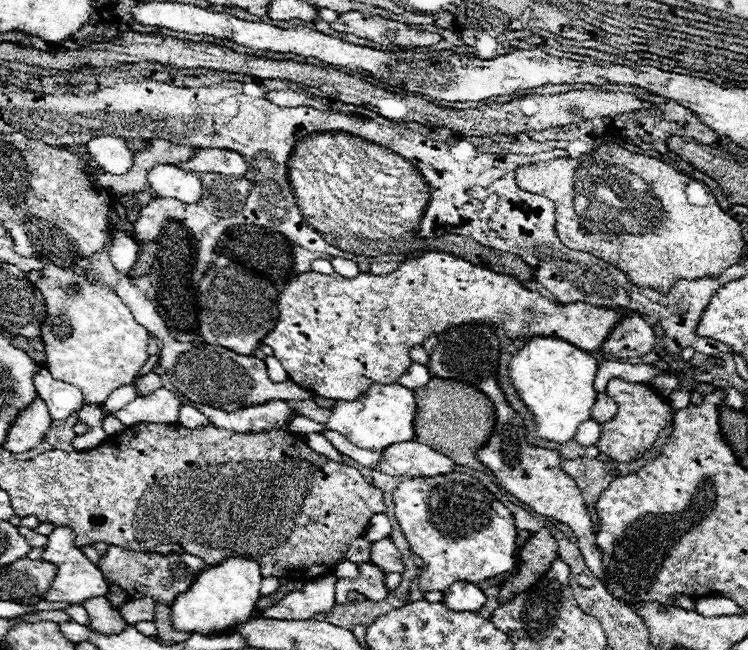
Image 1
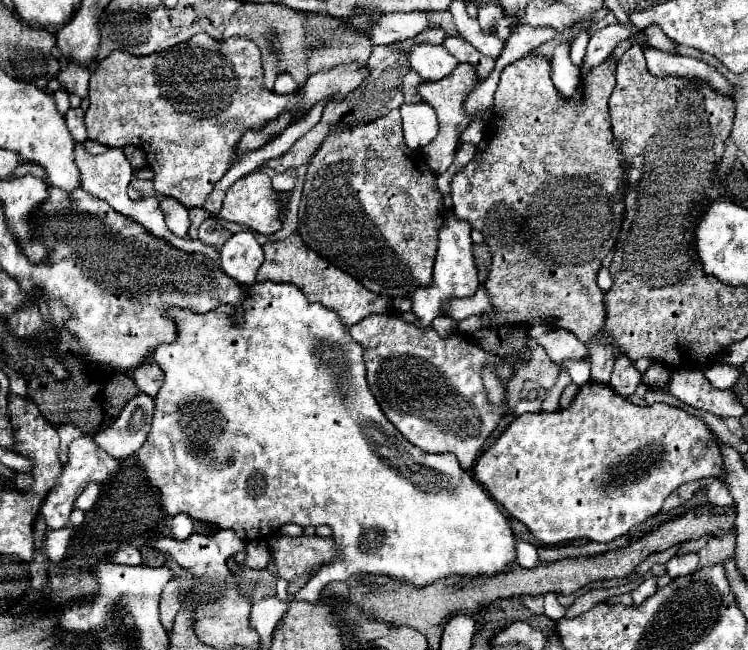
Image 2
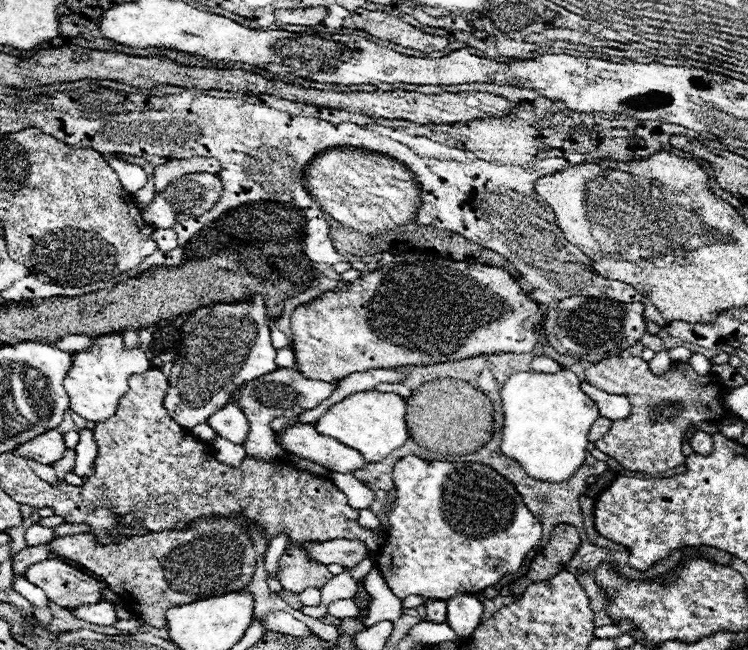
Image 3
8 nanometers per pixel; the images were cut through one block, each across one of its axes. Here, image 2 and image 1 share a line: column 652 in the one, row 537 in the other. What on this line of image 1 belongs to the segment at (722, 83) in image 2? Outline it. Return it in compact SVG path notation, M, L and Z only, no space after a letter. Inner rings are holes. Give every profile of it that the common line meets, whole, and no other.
M54 528L54 532L48 536L48 544L44 546L44 560L54 562L58 566L58 574L46 592L44 600L48 602L86 602L90 598L104 596L108 590L108 582L102 576L102 572L74 546L74 532L68 528Z

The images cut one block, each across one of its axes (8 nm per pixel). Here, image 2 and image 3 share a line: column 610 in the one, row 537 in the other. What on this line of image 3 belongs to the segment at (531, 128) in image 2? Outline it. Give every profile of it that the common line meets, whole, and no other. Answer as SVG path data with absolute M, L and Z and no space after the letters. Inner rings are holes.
M204 518L196 520L188 530L164 530L146 536L132 536L122 544L108 546L96 544L90 534L60 536L54 538L48 548L50 552L74 560L102 576L112 592L124 596L126 602L136 604L134 610L146 624L164 628L164 612L172 606L246 588L256 570L256 554L246 528L238 522L242 522L242 518ZM164 564L170 564L172 568L172 582L176 582L176 590L170 588L164 576Z

